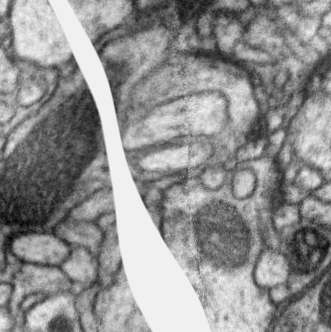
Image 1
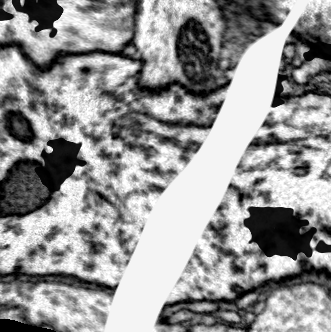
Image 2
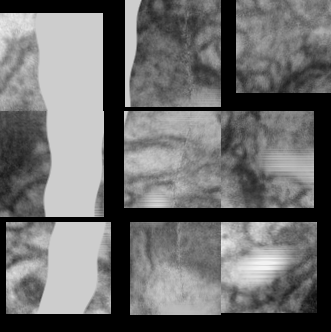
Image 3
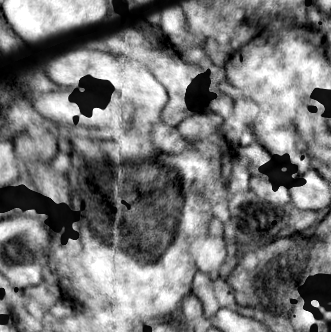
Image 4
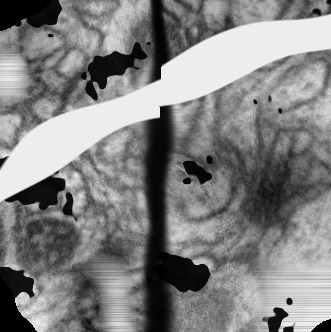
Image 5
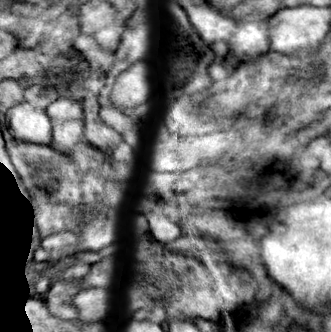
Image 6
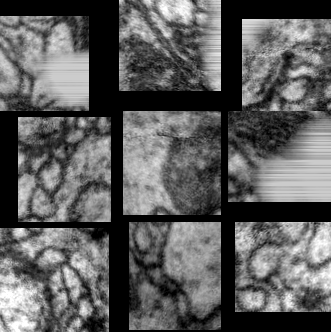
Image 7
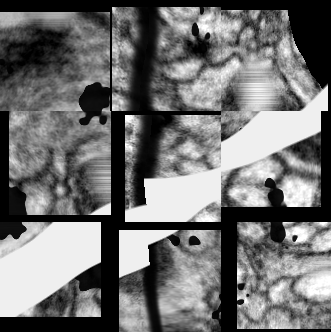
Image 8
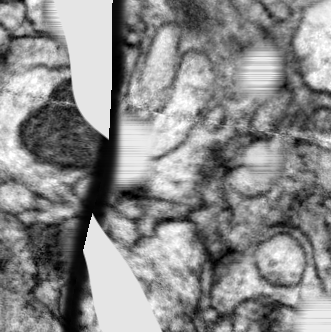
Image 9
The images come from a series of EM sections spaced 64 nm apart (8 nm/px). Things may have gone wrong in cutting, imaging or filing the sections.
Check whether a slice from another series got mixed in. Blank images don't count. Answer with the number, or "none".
2

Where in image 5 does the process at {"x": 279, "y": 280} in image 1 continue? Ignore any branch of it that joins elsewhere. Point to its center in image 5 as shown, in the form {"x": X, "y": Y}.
{"x": 39, "y": 45}

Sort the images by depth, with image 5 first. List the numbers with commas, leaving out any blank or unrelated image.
5, 8, 6, 9, 4, 3, 7, 1

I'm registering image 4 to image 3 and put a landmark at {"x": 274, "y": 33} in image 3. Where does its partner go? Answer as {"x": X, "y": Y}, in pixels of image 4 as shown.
{"x": 209, "y": 9}

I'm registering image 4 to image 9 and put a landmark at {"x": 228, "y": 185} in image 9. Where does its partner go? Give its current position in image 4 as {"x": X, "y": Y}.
{"x": 183, "y": 42}

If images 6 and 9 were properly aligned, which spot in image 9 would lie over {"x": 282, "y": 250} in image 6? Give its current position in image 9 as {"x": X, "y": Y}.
{"x": 320, "y": 71}

